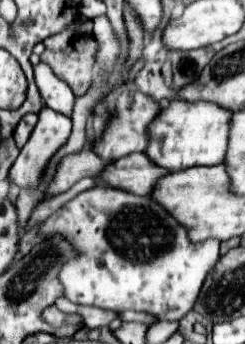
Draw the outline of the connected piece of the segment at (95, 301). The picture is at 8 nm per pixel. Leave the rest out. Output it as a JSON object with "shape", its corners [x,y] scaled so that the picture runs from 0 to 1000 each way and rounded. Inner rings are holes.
{"shape":[[[388,541],[347,552],[265,587],[224,622],[208,622],[167,669],[184,686],[257,680],[273,698],[298,698],[298,715],[322,727],[322,744],[273,762],[241,797],[249,826],[265,831],[265,866],[331,890],[396,890],[420,901],[502,907],[502,901],[584,901],[633,913],[641,930],[739,930],[771,901],[788,901],[812,843],[894,756],[902,698],[853,692],[829,703],[780,703],[763,663],[731,651],[649,587],[600,570],[535,564],[453,541]]]}

